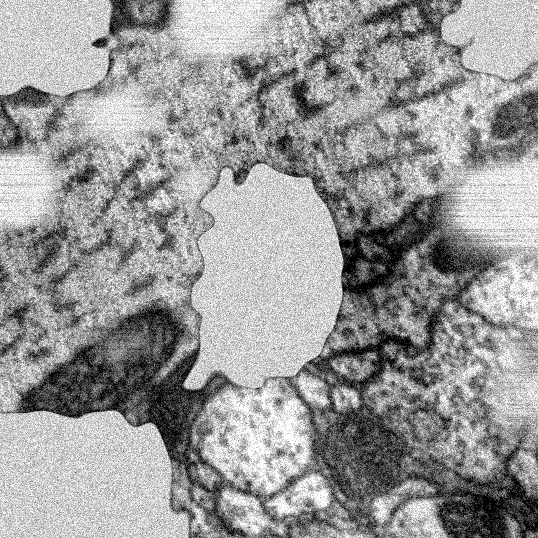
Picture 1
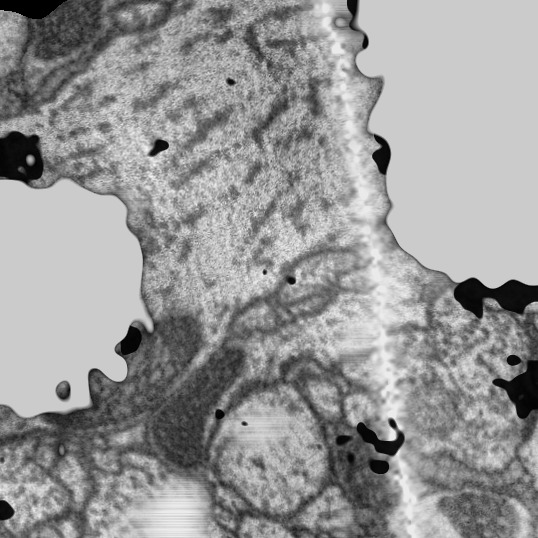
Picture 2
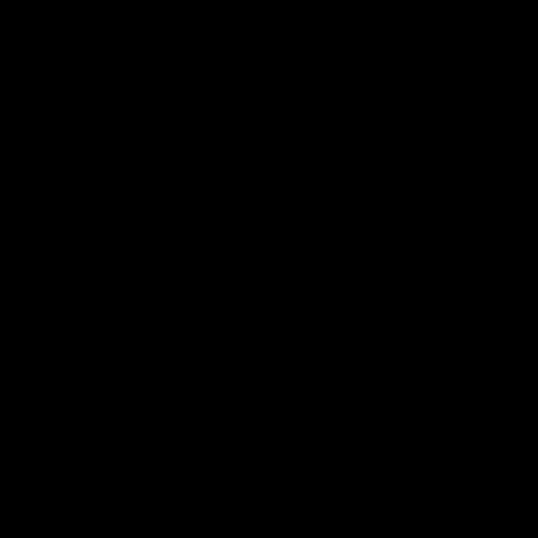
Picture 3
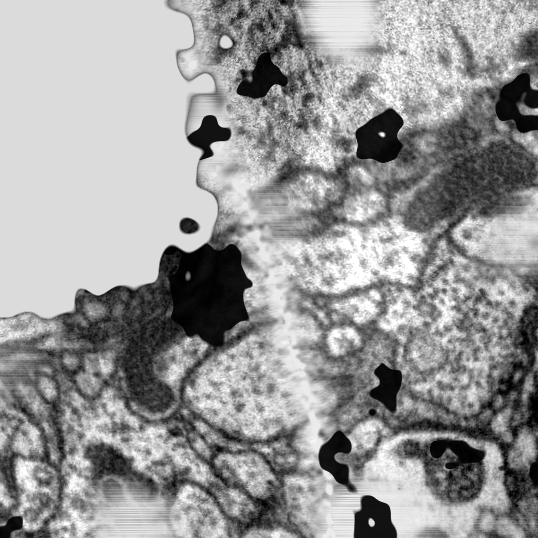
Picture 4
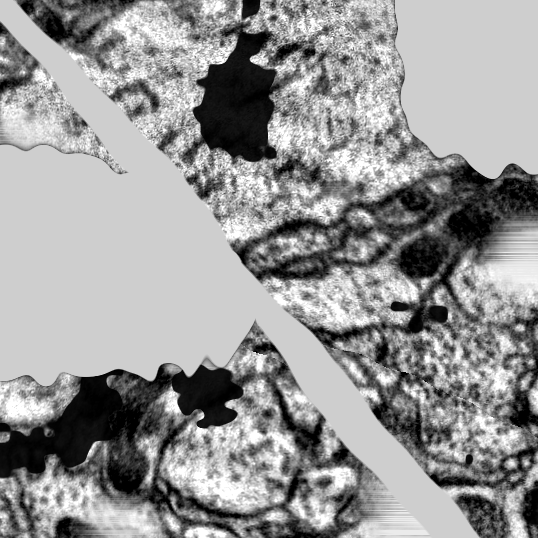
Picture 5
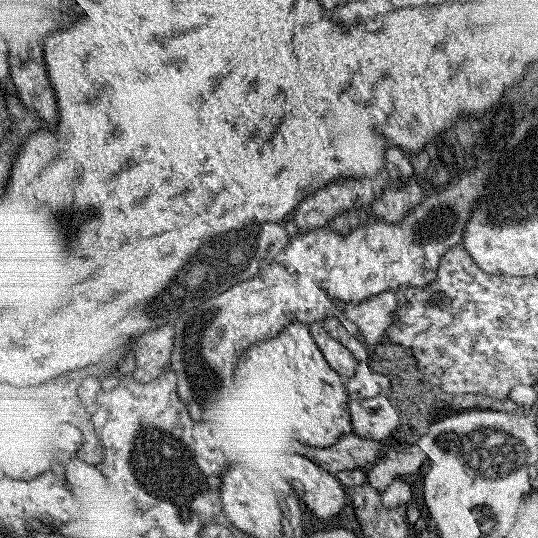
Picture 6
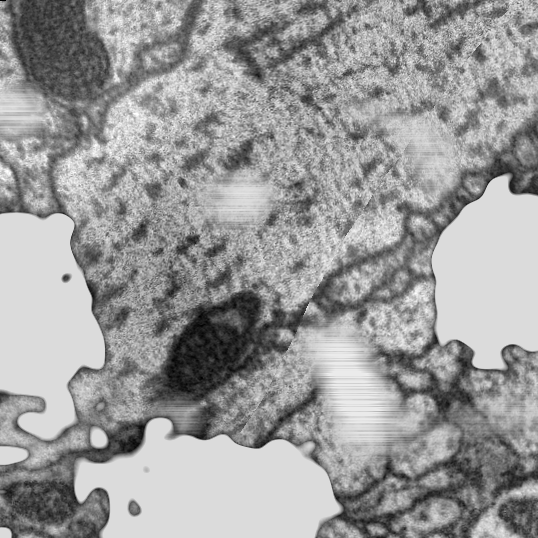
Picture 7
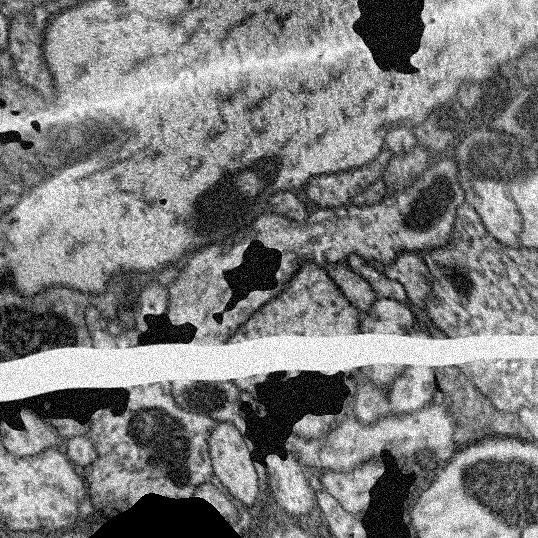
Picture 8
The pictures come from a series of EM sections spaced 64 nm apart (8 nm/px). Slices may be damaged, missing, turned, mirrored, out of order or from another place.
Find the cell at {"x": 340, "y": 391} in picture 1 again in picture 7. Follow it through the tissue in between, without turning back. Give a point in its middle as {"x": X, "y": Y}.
{"x": 419, "y": 411}

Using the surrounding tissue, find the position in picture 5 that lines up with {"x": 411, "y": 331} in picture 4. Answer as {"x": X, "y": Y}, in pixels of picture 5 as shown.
{"x": 429, "y": 397}

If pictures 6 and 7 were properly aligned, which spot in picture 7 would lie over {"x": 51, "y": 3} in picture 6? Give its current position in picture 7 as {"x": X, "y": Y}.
{"x": 47, "y": 130}

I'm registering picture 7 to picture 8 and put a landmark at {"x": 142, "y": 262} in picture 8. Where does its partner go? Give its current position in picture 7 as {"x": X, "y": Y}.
{"x": 143, "y": 411}

